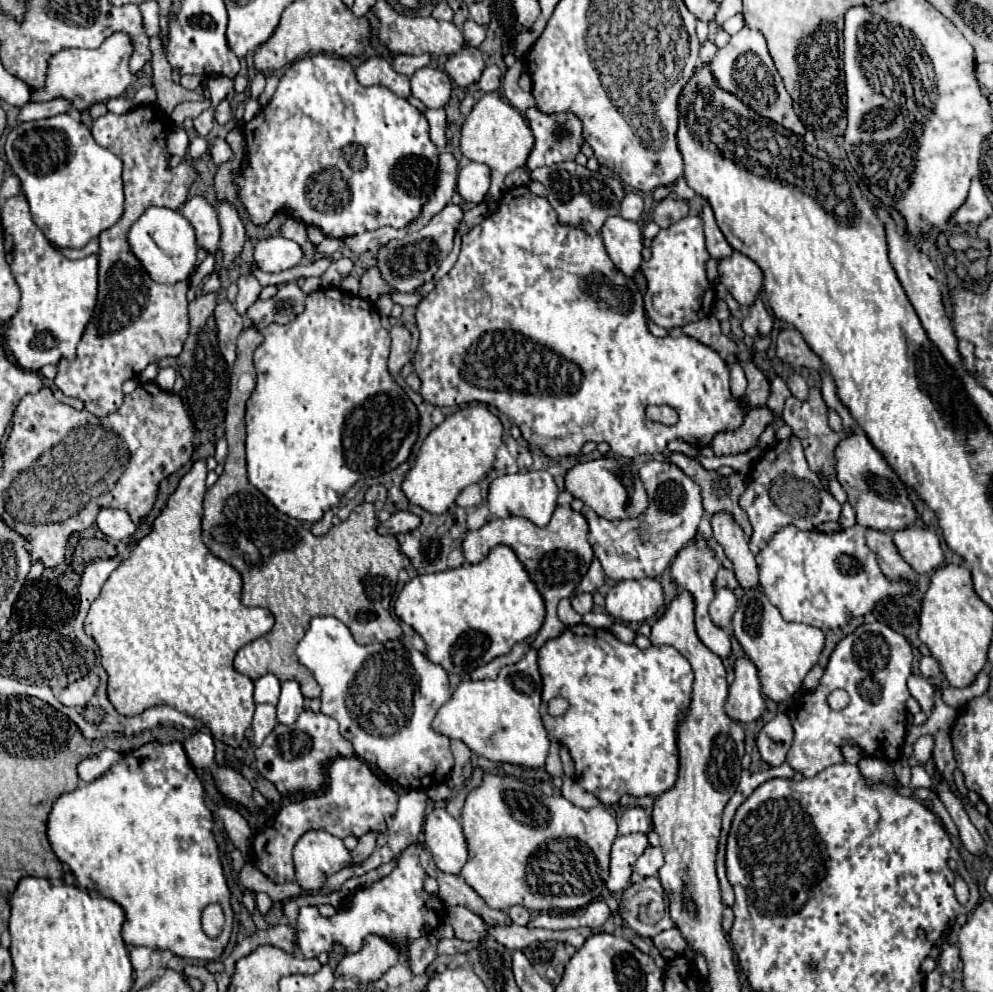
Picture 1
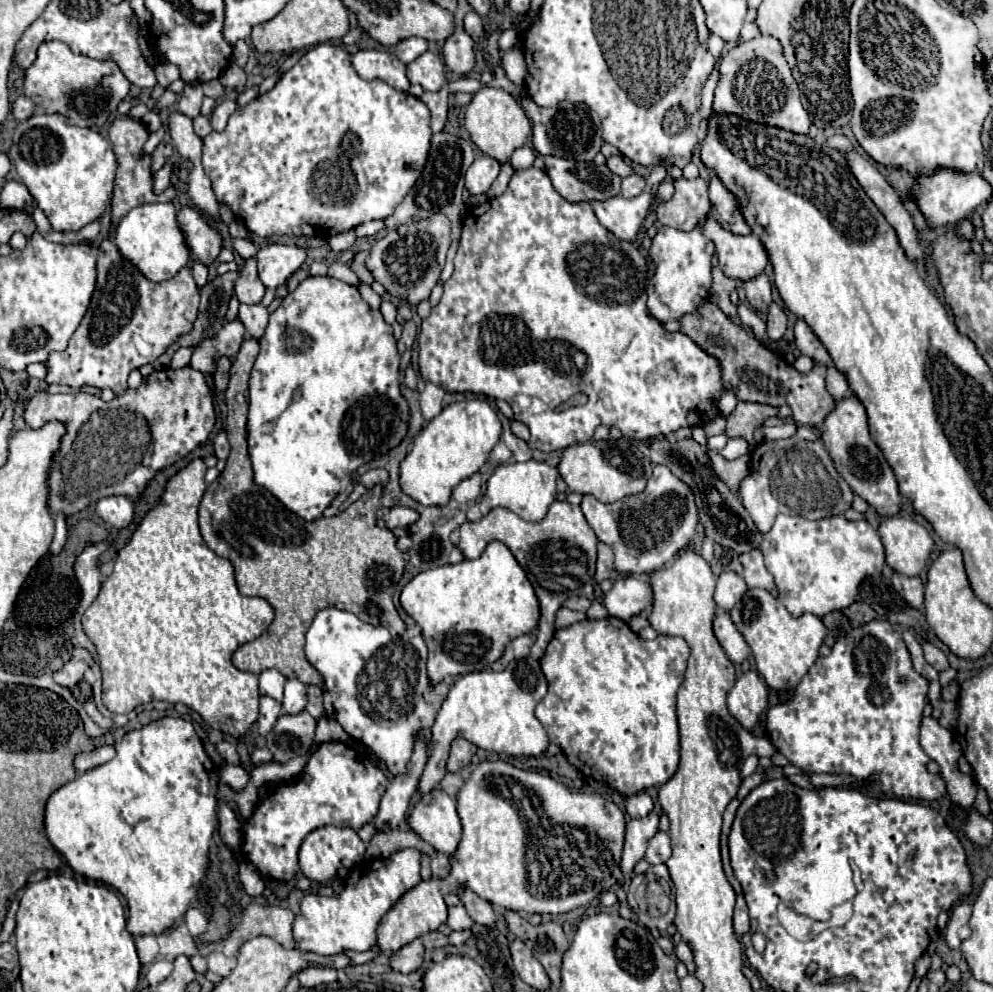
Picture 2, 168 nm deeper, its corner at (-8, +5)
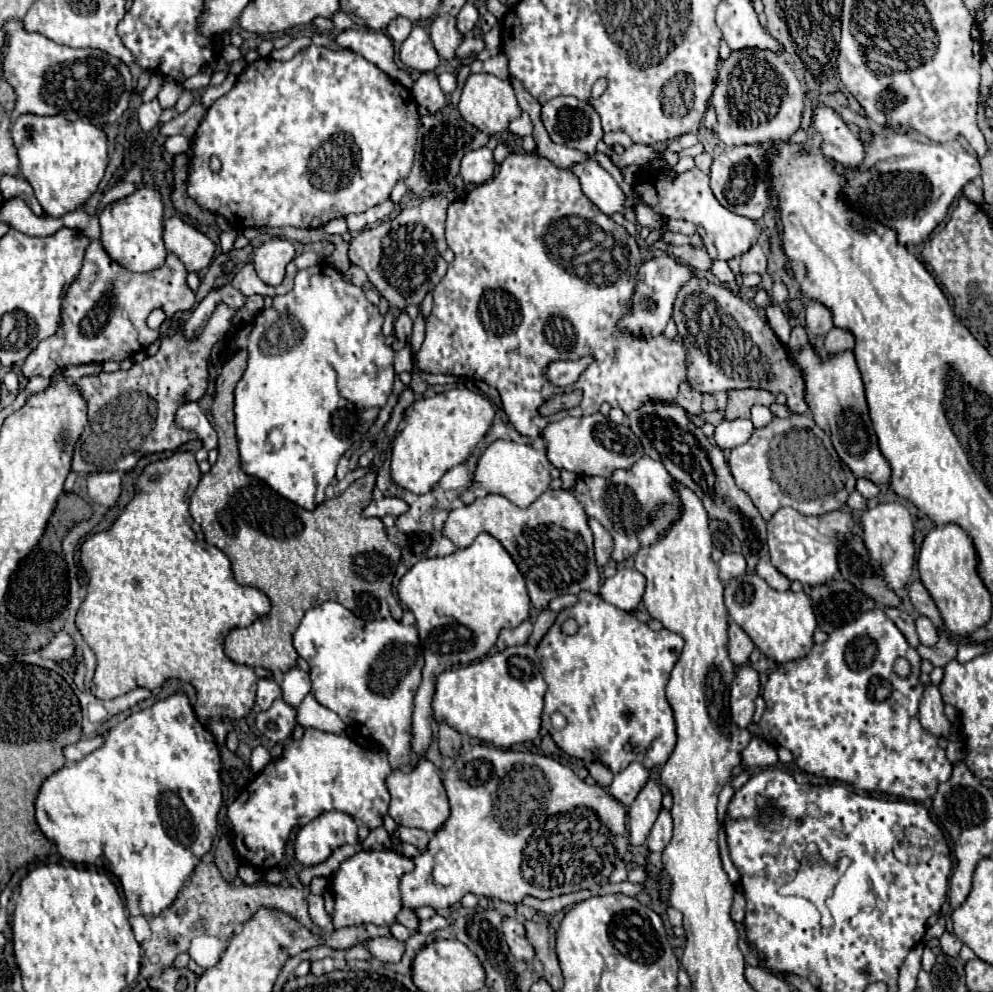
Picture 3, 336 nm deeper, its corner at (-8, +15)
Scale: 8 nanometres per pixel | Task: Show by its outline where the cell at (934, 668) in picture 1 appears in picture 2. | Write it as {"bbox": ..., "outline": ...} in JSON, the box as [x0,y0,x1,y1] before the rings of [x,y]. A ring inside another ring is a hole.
{"bbox":[924,644,950,672],"outline":[[[924,644],[924,658],[926,658],[926,662],[928,662],[932,668],[936,668],[938,672],[950,668],[950,662],[948,662],[946,654],[944,654],[940,648],[932,646],[932,644]]]}

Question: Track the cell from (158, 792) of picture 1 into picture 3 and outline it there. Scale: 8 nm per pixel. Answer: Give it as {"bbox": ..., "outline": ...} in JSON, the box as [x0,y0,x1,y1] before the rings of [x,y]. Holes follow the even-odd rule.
{"bbox":[36,692,220,916],"outline":[[[176,692],[122,720],[110,730],[106,742],[84,760],[66,764],[48,776],[36,796],[36,822],[44,836],[56,844],[62,858],[94,864],[116,874],[130,916],[156,916],[172,904],[186,882],[186,872],[192,872],[210,850],[220,806],[220,754],[214,736],[198,722],[188,696]]]}

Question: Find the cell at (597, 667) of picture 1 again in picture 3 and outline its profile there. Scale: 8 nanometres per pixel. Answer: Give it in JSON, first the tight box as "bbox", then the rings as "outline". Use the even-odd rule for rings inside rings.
{"bbox":[536,592,684,774],"outline":[[[580,592],[578,602],[556,616],[556,622],[552,624],[552,628],[546,632],[546,636],[540,640],[536,648],[536,654],[542,660],[542,676],[548,684],[544,696],[542,726],[550,732],[554,742],[566,754],[580,758],[584,762],[602,762],[614,774],[624,770],[634,760],[646,766],[648,770],[652,766],[662,766],[672,754],[676,744],[674,714],[666,700],[664,688],[668,684],[676,660],[680,658],[682,646],[684,640],[678,634],[666,628],[654,632],[648,624],[640,622],[634,612],[620,610],[592,592]],[[566,618],[574,618],[580,624],[578,634],[564,636],[560,632],[560,626]],[[552,712],[562,712],[566,716],[568,724],[564,730],[550,728]]]}

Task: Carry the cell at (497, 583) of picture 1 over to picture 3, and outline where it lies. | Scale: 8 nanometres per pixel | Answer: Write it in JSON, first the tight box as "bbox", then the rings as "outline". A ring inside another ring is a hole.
{"bbox":[398,532,530,766],"outline":[[[482,532],[476,536],[476,540],[462,550],[452,552],[444,558],[432,558],[432,560],[420,560],[420,564],[414,564],[400,580],[398,584],[398,598],[412,610],[416,616],[416,628],[420,634],[420,646],[424,652],[424,668],[422,668],[422,684],[414,698],[414,716],[412,716],[412,766],[424,756],[430,740],[432,740],[432,728],[430,728],[430,716],[432,716],[432,696],[434,696],[434,684],[438,674],[442,674],[446,668],[468,664],[472,660],[484,658],[490,648],[496,644],[496,638],[502,628],[518,626],[524,622],[530,614],[530,598],[526,592],[526,584],[522,574],[518,572],[514,560],[508,556],[504,546],[490,534]]]}

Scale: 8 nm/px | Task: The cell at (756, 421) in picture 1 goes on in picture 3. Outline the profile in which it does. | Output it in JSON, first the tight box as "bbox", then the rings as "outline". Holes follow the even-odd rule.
{"bbox":[726,388,776,420],"outline":[[[748,388],[748,390],[728,390],[728,406],[726,406],[726,420],[736,420],[736,418],[748,418],[750,408],[754,404],[770,406],[776,396],[768,390],[760,388]]]}

